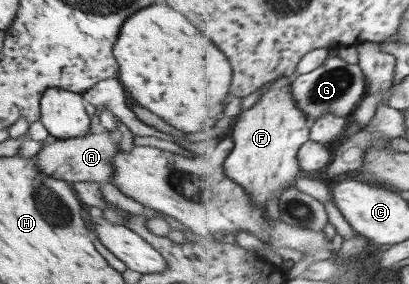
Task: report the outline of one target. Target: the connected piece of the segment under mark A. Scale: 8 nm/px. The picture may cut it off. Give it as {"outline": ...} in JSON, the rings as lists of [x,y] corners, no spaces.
{"outline":[[[102,128],[92,130],[84,136],[58,141],[49,141],[34,155],[37,171],[58,180],[72,182],[111,182],[113,180],[113,156],[117,153],[116,138],[112,132]]]}

